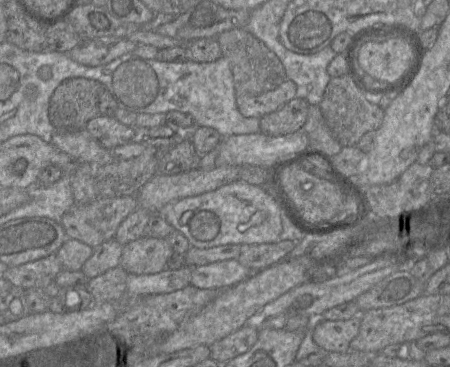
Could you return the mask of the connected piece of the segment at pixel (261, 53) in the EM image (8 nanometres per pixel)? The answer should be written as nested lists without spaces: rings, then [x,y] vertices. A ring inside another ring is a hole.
[[[231,29],[216,37],[222,56],[231,66],[236,94],[257,96],[276,89],[287,80],[285,69],[276,56],[266,45],[246,29]]]

